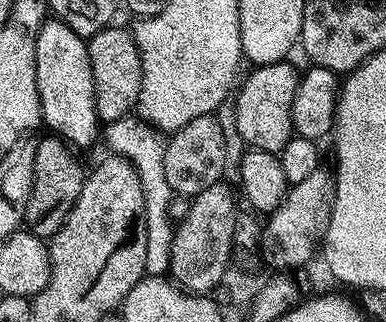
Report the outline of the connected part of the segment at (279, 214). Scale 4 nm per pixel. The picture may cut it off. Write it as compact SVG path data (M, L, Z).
M319 168L315 172L311 172L311 176L299 180L299 184L289 186L285 192L285 199L268 215L269 223L264 223L263 233L260 236L259 258L262 258L273 269L273 272L300 271L322 249L335 198L334 181L334 175L330 171L328 174L325 168Z

